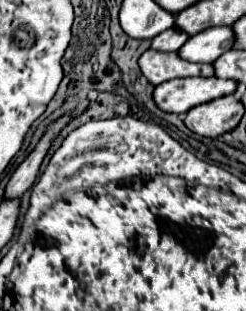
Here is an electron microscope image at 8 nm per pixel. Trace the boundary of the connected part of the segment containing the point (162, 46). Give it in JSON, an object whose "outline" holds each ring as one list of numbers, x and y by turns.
{"outline":[[169,28,163,34,153,38,151,48,163,50,163,52,171,52,171,50,179,50,185,44,185,40,189,40,189,36,185,32,181,32,179,28]]}

